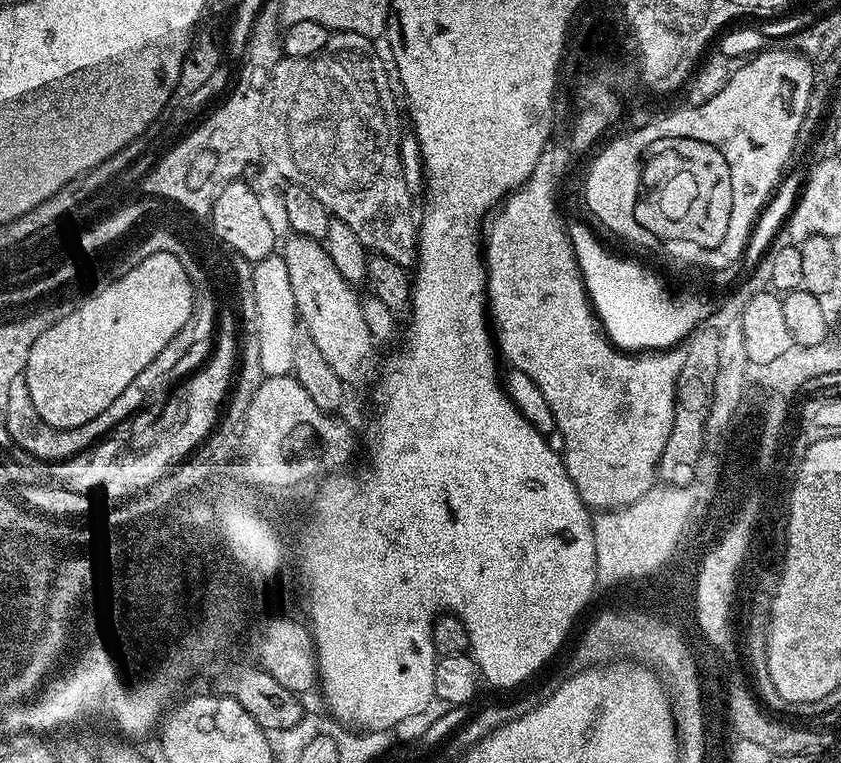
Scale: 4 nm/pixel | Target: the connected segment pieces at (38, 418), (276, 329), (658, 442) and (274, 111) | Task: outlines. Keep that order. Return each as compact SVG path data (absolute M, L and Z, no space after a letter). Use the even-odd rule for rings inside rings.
M24 374L18 375L10 382L8 389L6 426L8 426L10 436L16 445L24 448L34 457L50 462L66 460L93 447L94 444L102 440L106 435L109 435L111 433L109 431L112 428L122 423L128 416L145 405L145 402L140 398L140 392L126 392L122 390L122 393L124 393L124 396L118 394L120 400L114 398L116 404L110 402L112 408L106 406L108 412L102 410L104 416L98 414L98 416L80 426L56 428L46 423L41 414L38 413L38 410L35 409L34 402L30 400L30 390L26 383L26 378Z
M280 254L267 256L257 261L251 269L251 298L254 304L254 335L258 340L259 364L265 377L285 376L291 373L293 346L296 337L295 328L298 317L295 308L292 288L288 280L285 260Z
M549 146L538 158L530 178L521 188L516 189L511 196L507 197L499 205L498 211L491 217L486 228L486 243L482 248L485 265L488 269L488 304L490 307L490 320L494 325L494 340L498 345L498 352L512 363L511 367L517 372L527 374L534 378L538 390L542 390L550 410L554 414L556 423L555 431L560 432L564 439L562 455L564 465L582 497L585 504L592 510L607 510L609 508L623 508L624 505L642 498L657 483L660 459L662 458L662 446L666 446L666 438L670 438L670 430L674 426L674 406L676 405L676 387L678 380L674 380L674 372L682 374L682 365L686 362L684 348L665 348L663 350L621 350L608 339L608 333L603 331L601 325L597 324L576 324L576 314L562 314L562 286L556 286L556 280L550 280L550 230L552 230L552 212L558 207L556 191L568 172L568 152L564 148Z
M332 32L326 46L316 56L310 58L290 58L284 56L274 66L270 74L269 84L264 92L265 101L262 104L261 114L261 150L260 155L266 160L267 167L277 172L281 181L291 182L298 186L306 186L322 206L326 206L329 217L341 220L354 230L354 238L362 242L362 246L372 254L384 256L394 264L401 266L415 265L416 245L418 243L418 220L412 217L412 194L408 180L404 177L404 167L400 165L400 114L396 110L396 100L392 97L392 84L388 81L388 72L382 61L376 57L372 49L373 41L362 34L353 32Z

